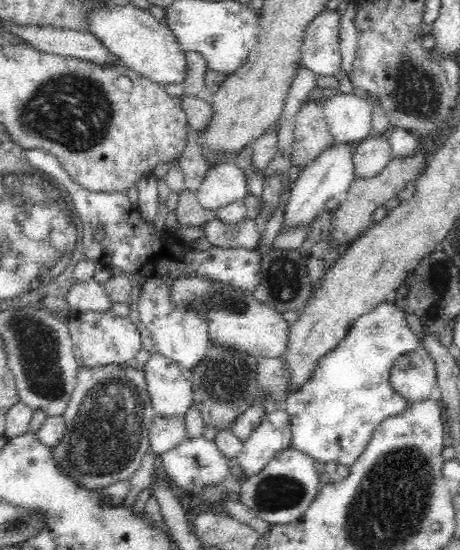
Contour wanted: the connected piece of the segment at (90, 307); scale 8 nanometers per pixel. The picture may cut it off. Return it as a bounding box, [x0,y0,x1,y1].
[64,279,116,312]

